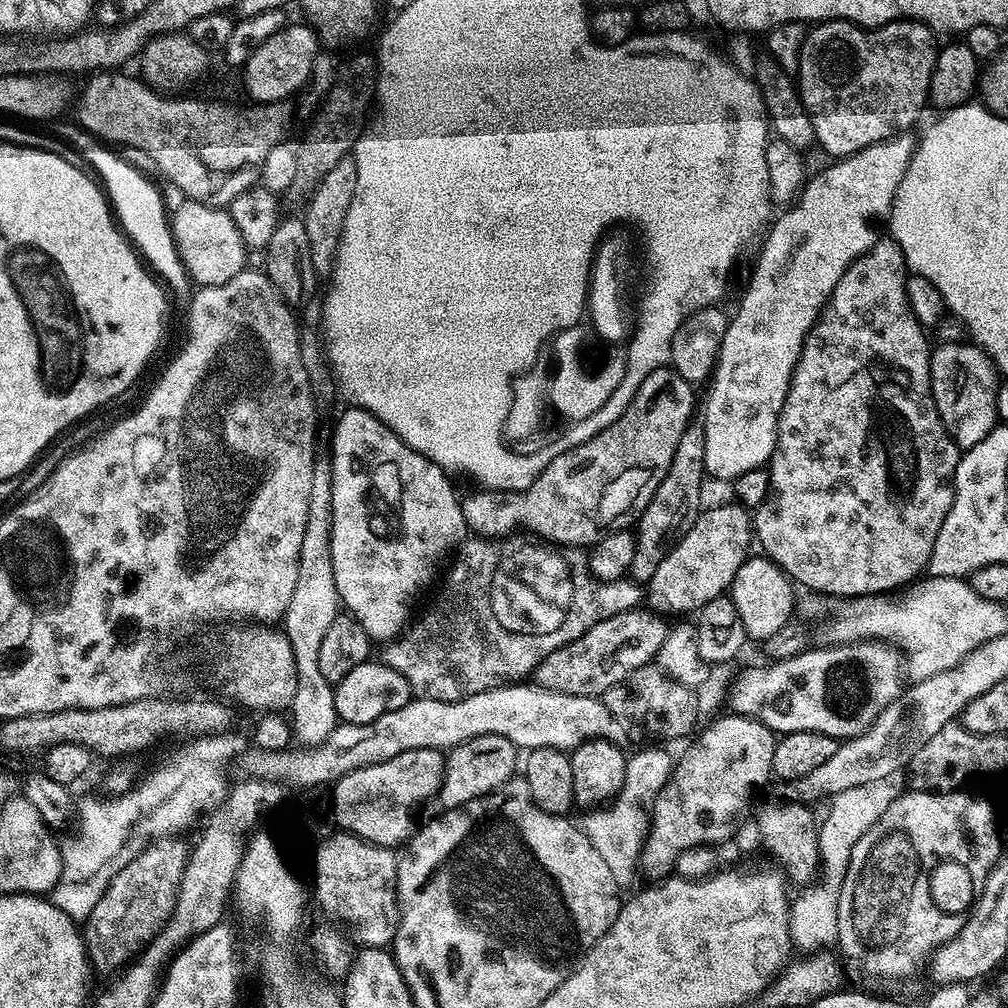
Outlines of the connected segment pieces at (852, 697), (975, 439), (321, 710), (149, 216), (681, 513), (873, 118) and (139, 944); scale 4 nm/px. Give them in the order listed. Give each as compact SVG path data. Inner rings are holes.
M873 640L819 647L801 650L796 656L773 659L768 662L772 664L764 664L761 668L746 669L732 684L732 693L728 696L732 708L729 709L738 716L756 717L777 734L814 730L843 742L865 732L902 691L901 657L894 648Z
M949 342L941 348L933 347L930 355L932 397L945 428L955 440L957 448L967 450L978 446L982 438L997 427L996 391L998 369L991 356L975 343Z
M318 458L314 462L314 478L310 485L310 510L306 510L306 531L302 533L302 550L298 550L298 583L290 606L284 611L282 631L294 650L294 666L298 674L298 686L290 705L290 723L301 745L320 744L335 730L338 717L334 706L335 687L326 682L318 667L318 653L322 638L330 630L330 622L341 615L340 595L334 582L332 561L332 461Z
M86 130L81 133L80 144L78 143L79 151L85 163L90 166L92 164L98 172L97 177L102 181L119 227L149 264L151 271L161 278L170 291L171 299L173 296L180 308L187 307L194 290L188 272L182 266L180 255L177 254L168 213L157 188L140 171L130 166L119 153L114 154L113 149L102 145L97 137Z
M689 423L682 438L678 438L678 448L674 450L674 458L670 462L670 470L666 470L666 478L658 482L658 490L650 498L650 502L642 510L639 520L634 525L636 545L634 560L630 562L628 576L636 582L647 582L654 578L654 570L662 566L669 552L682 537L692 528L697 516L702 511L700 495L704 492L706 473L706 434L703 423Z
M826 20L815 25L816 28L807 33L804 37L804 45L800 51L800 70L798 73L798 91L806 110L812 119L812 125L816 131L815 143L821 144L832 158L843 158L861 152L872 144L881 144L883 140L891 140L901 134L907 133L908 128L916 124L916 119L924 112L924 104L929 103L928 91L934 74L934 62L938 51L937 37L931 28L921 24L919 20L893 20L890 24L881 24L878 28L862 28L859 24L852 24L848 20Z
M164 837L152 841L134 858L133 862L124 866L114 876L106 893L98 900L82 926L85 952L93 971L110 974L116 968L121 969L130 959L133 959L153 937L164 927L173 908L176 905L177 891L180 889L182 874L187 864L188 846L181 839Z

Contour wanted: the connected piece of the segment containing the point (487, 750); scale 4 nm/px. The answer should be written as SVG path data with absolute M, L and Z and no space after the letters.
M486 734L473 740L462 742L458 747L447 753L442 764L442 779L438 793L440 808L447 810L459 808L460 805L487 796L501 788L507 780L513 779L518 768L518 749L506 738L498 734Z

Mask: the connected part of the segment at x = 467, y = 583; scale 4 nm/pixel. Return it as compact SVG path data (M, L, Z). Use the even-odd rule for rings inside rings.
M496 538L465 539L451 561L453 564L452 569L448 572L448 581L445 582L444 589L441 590L440 597L436 600L436 605L421 620L413 619L410 626L405 627L395 641L385 647L388 649L382 656L383 663L398 670L398 674L402 674L402 678L406 678L406 682L412 687L412 691L417 697L426 700L451 700L454 696L452 684L456 684L457 693L469 696L491 688L502 688L523 681L535 673L542 658L546 658L546 654L554 654L554 650L582 638L582 634L586 634L586 630L590 630L590 626L594 626L606 618L614 618L614 614L622 614L630 611L631 608L641 607L642 588L639 583L628 578L614 582L596 580L588 570L585 553L580 553L583 552L580 550L573 552L576 553L571 553L570 556L572 580L574 581L571 592L572 616L568 616L568 622L560 630L548 634L544 640L534 640L530 636L528 636L528 640L524 640L524 636L510 638L508 632L506 634L500 632L500 626L494 620L488 586L490 586L494 566L496 566Z

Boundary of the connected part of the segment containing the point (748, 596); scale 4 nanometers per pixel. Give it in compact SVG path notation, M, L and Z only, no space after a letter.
M763 554L749 555L738 570L730 589L738 618L742 618L744 635L749 641L763 642L789 627L788 619L792 616L792 608L794 612L792 588L794 589L793 581L774 561Z

